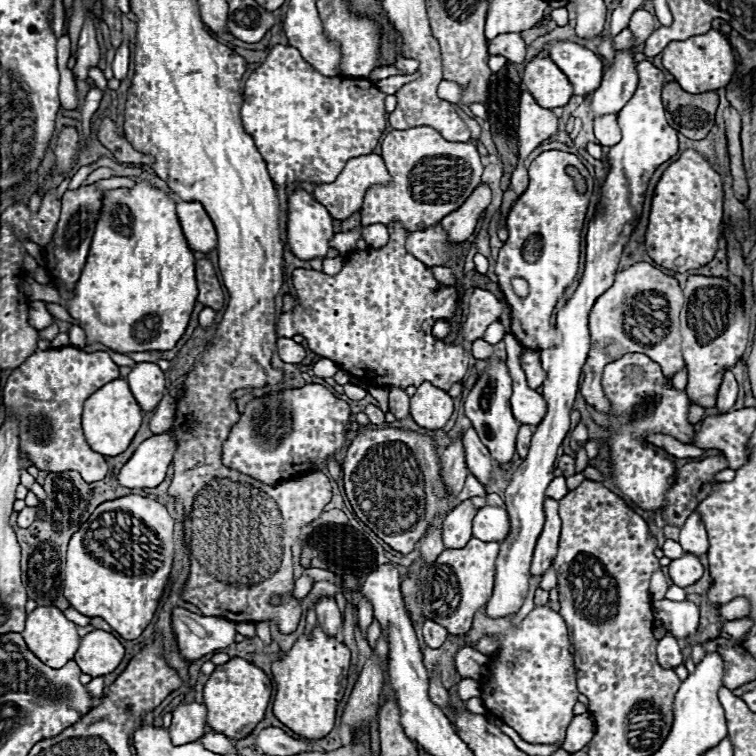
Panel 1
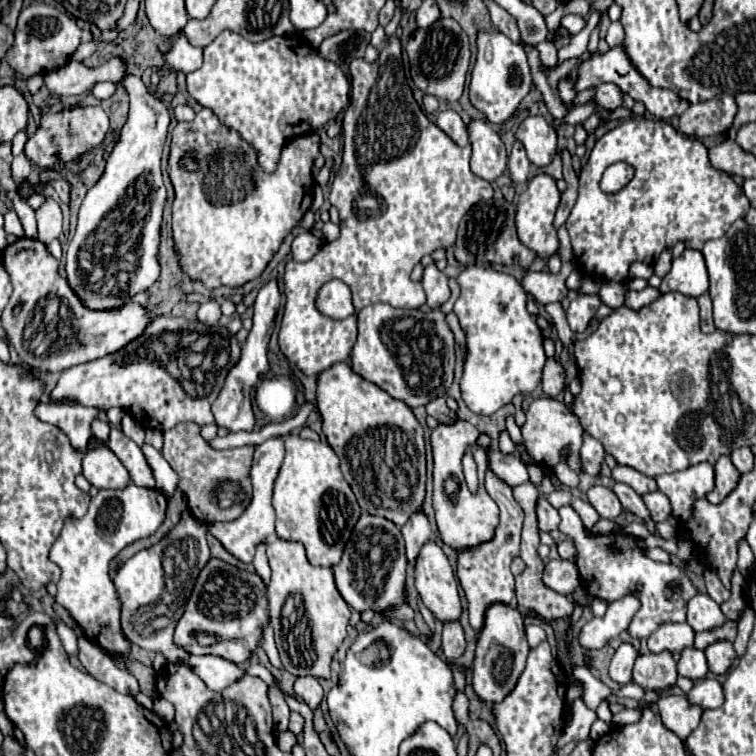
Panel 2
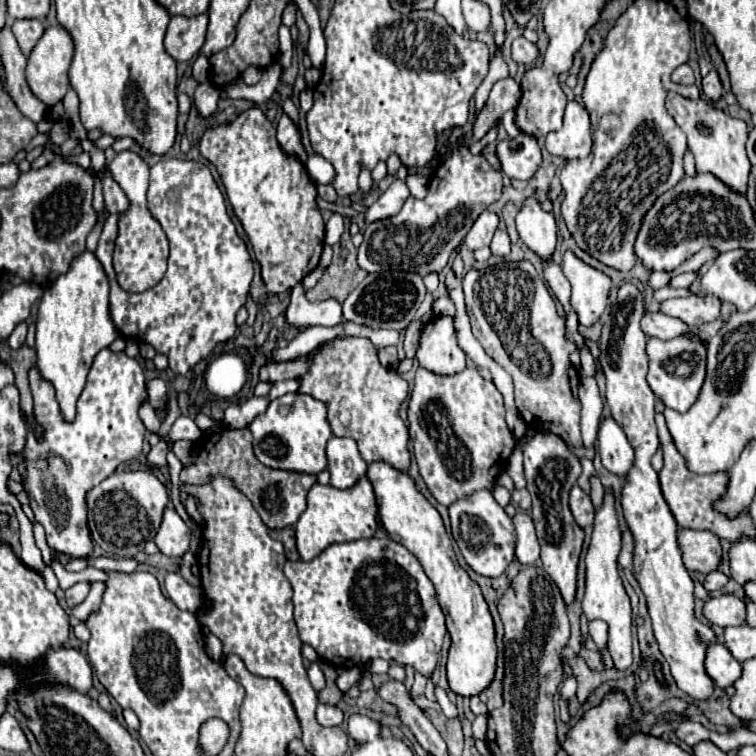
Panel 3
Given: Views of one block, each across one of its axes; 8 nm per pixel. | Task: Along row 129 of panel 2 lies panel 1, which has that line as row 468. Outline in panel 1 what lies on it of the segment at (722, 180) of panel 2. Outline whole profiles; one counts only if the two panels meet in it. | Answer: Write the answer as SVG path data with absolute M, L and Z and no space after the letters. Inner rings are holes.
M626 354L604 368L602 386L612 402L614 412L608 416L608 432L610 438L608 450L612 458L612 480L620 488L620 492L642 510L660 510L664 504L666 488L674 478L674 462L666 456L662 448L644 446L646 432L662 432L678 438L680 442L690 442L694 438L694 426L688 422L688 406L690 400L686 392L678 392L672 388L670 380L666 380L660 372L660 366L650 360L646 354Z

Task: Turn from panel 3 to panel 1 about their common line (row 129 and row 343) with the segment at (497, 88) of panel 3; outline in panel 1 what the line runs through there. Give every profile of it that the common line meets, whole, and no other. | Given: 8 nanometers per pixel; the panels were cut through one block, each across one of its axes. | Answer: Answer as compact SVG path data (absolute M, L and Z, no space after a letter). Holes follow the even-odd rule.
M476 340L470 350L472 350L472 356L478 358L478 360L488 360L488 358L494 356L494 346L484 342L484 340Z

